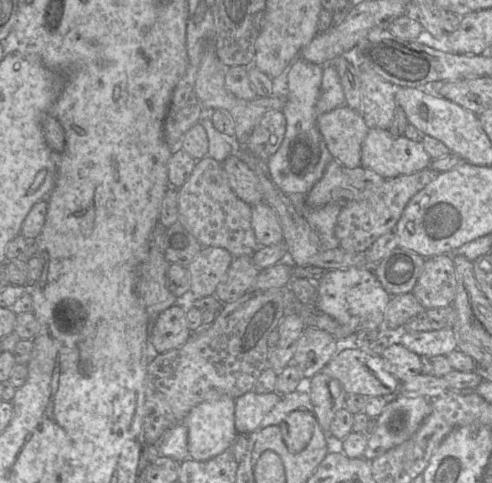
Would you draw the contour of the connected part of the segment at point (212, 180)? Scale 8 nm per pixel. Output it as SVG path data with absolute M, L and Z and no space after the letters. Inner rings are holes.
M206 155L196 161L188 180L177 189L178 222L191 233L200 245L220 247L234 258L253 255L258 243L251 226L251 207L231 189L223 165Z

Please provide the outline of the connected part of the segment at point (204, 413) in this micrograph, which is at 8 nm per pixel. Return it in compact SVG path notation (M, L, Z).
M221 395L192 408L184 421L188 428L189 458L209 460L229 447L237 436L235 401L228 395Z

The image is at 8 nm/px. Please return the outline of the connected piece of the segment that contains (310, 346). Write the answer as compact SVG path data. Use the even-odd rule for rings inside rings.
M306 328L301 334L291 364L297 366L307 379L322 371L334 357L337 338L319 328Z

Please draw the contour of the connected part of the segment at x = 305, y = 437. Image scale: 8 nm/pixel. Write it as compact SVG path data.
M295 410L280 423L284 443L288 451L297 454L311 441L315 424L318 423L313 412Z

